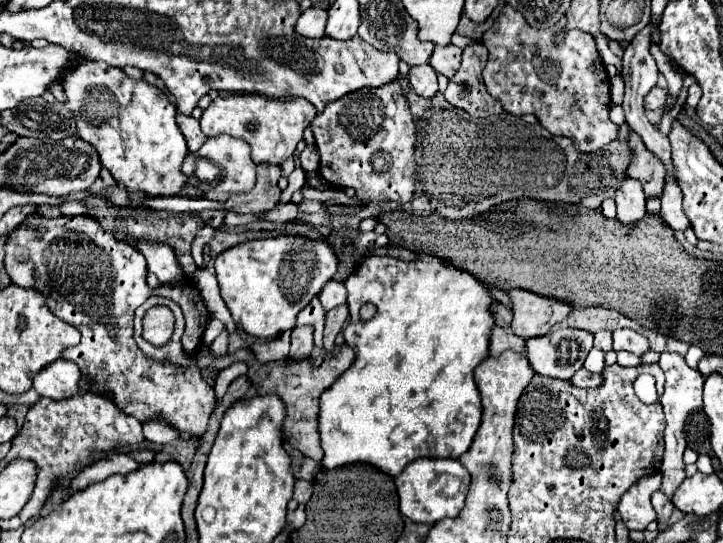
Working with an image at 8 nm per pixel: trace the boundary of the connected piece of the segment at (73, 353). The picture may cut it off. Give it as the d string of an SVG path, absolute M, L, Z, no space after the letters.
M28 214L20 222L4 244L4 268L10 280L18 286L36 286L48 294L50 310L64 322L80 330L82 342L74 348L66 348L62 356L78 364L84 376L90 376L96 386L94 392L110 396L116 406L140 418L140 422L162 414L172 426L202 436L208 426L208 418L216 406L214 390L202 380L200 372L176 370L166 362L152 362L144 358L132 338L134 310L152 294L174 300L186 318L186 330L182 346L194 352L202 342L202 332L208 322L208 310L188 280L184 288L160 286L152 290L146 284L146 262L140 250L112 238L104 228L88 216L62 216L48 220L40 214Z

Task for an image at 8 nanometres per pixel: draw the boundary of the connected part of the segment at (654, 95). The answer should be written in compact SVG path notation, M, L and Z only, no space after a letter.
M654 86L652 92L648 92L648 96L646 96L646 100L644 100L644 108L646 108L646 110L658 110L658 108L662 108L662 106L666 104L666 98L668 98L666 90Z

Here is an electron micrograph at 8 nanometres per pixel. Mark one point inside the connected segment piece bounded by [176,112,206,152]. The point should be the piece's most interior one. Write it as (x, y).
(189, 125)

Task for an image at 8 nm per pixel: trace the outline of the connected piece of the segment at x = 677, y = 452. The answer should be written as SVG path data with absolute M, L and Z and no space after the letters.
M662 352L660 354L660 360L662 360L662 370L664 370L664 376L666 376L666 390L660 398L662 406L664 406L664 414L666 414L666 452L664 452L664 462L662 462L662 486L660 486L660 492L664 492L664 496L672 498L676 488L682 484L682 480L686 478L684 476L684 462L682 462L682 452L686 448L686 438L684 438L684 424L686 424L686 418L692 410L698 410L702 406L702 386L704 386L704 376L700 374L700 370L696 368L690 368L684 360L684 356L680 356L678 352Z

